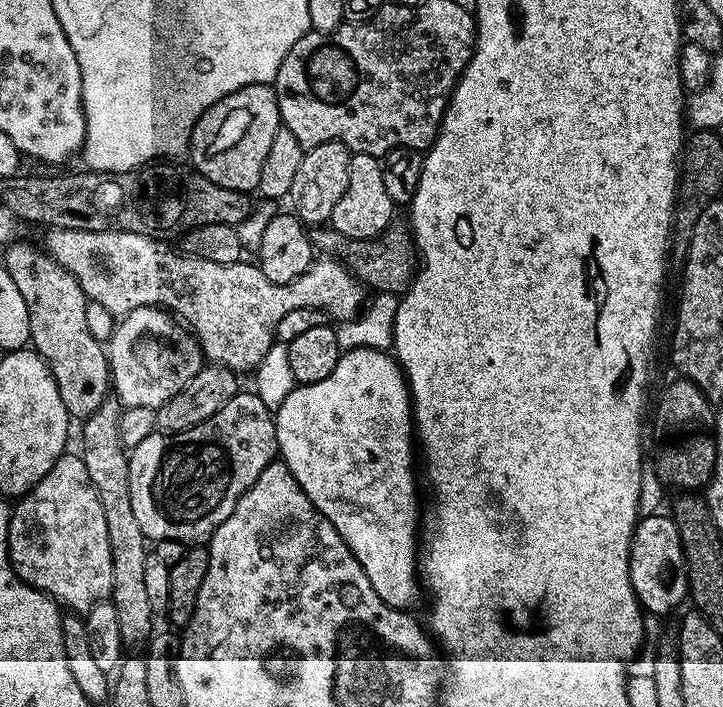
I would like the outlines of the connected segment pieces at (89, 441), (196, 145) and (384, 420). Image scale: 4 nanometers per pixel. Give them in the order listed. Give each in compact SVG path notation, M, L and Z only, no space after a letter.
M106 398L94 414L83 421L84 449L82 455L86 462L86 474L90 474L90 482L96 487L98 498L102 502L102 510L106 514L106 530L110 538L110 554L112 555L112 595L110 602L114 610L118 610L118 630L122 630L122 642L125 649L143 649L147 645L152 632L152 616L154 609L150 606L150 597L146 595L146 566L150 562L150 544L142 534L142 526L134 518L134 510L130 506L130 486L128 485L128 457L123 443L120 441L121 405L115 399Z
M272 84L242 86L242 90L234 90L214 102L214 106L210 106L192 127L191 167L210 178L210 182L218 182L218 186L255 193L262 174L262 162L266 162L270 142L274 142L274 134L278 134L280 127L275 87Z
M350 348L341 355L338 366L334 366L334 374L330 374L330 378L322 378L322 382L314 382L313 384L302 384L293 387L292 393L280 403L279 408L275 409L276 417L276 446L278 449L279 459L290 470L290 474L294 474L294 478L298 482L300 489L306 494L306 498L310 498L310 502L321 512L327 520L334 526L334 530L338 530L338 534L344 538L344 543L348 545L348 549L356 555L356 561L362 566L362 570L366 574L366 578L370 578L370 586L374 586L374 590L378 594L378 598L384 604L388 604L392 608L401 610L407 609L409 606L408 599L412 596L416 584L418 588L418 576L414 571L414 552L412 556L412 539L418 536L418 521L421 519L422 512L416 509L416 480L412 477L412 448L414 452L414 421L412 419L412 398L408 394L408 381L404 379L404 369L396 362L395 355L389 354L387 351L378 348Z

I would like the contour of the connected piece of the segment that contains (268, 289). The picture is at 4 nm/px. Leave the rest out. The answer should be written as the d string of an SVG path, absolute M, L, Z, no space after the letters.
M54 228L47 233L48 245L46 251L48 255L53 256L67 272L74 274L74 278L78 282L78 286L82 286L84 295L94 304L101 304L110 310L112 315L119 318L127 312L132 312L136 308L162 308L172 313L177 321L183 322L188 331L195 336L196 341L200 344L200 351L204 354L205 361L211 362L213 365L221 368L228 368L237 374L243 372L251 373L260 363L262 358L266 358L266 354L272 349L272 345L277 343L276 327L278 322L282 322L285 314L290 314L290 310L302 310L303 308L317 308L323 312L325 317L331 318L336 322L351 320L363 309L366 303L366 289L349 270L345 264L340 263L335 258L320 258L308 267L298 278L294 278L294 282L286 282L285 284L275 284L270 282L270 278L266 278L266 274L262 274L262 270L255 263L247 264L241 262L239 264L219 264L218 262L210 262L201 256L185 254L183 251L175 252L172 246L169 246L163 240L156 240L153 236L143 236L143 234L130 234L129 232L91 232L90 230L70 230L69 228Z

